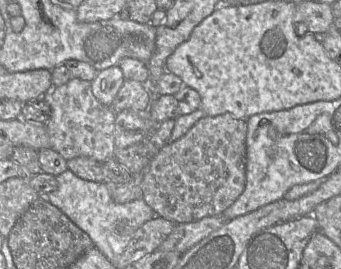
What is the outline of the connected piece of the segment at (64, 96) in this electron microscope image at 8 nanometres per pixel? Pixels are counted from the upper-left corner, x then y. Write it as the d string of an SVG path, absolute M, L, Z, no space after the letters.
M73 77L63 85L53 86L42 99L51 108L50 119L45 124L51 149L66 160L78 156L89 157L98 162L114 159L115 112L94 97L90 81Z

